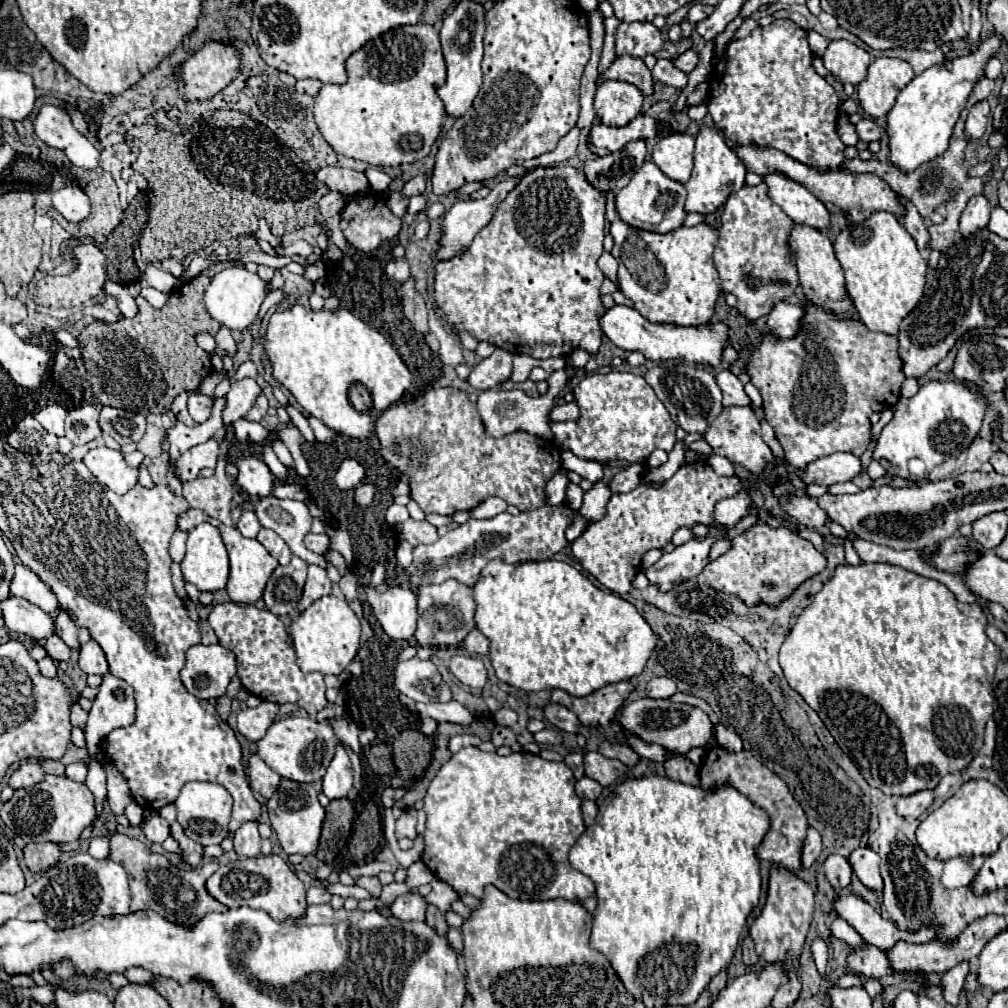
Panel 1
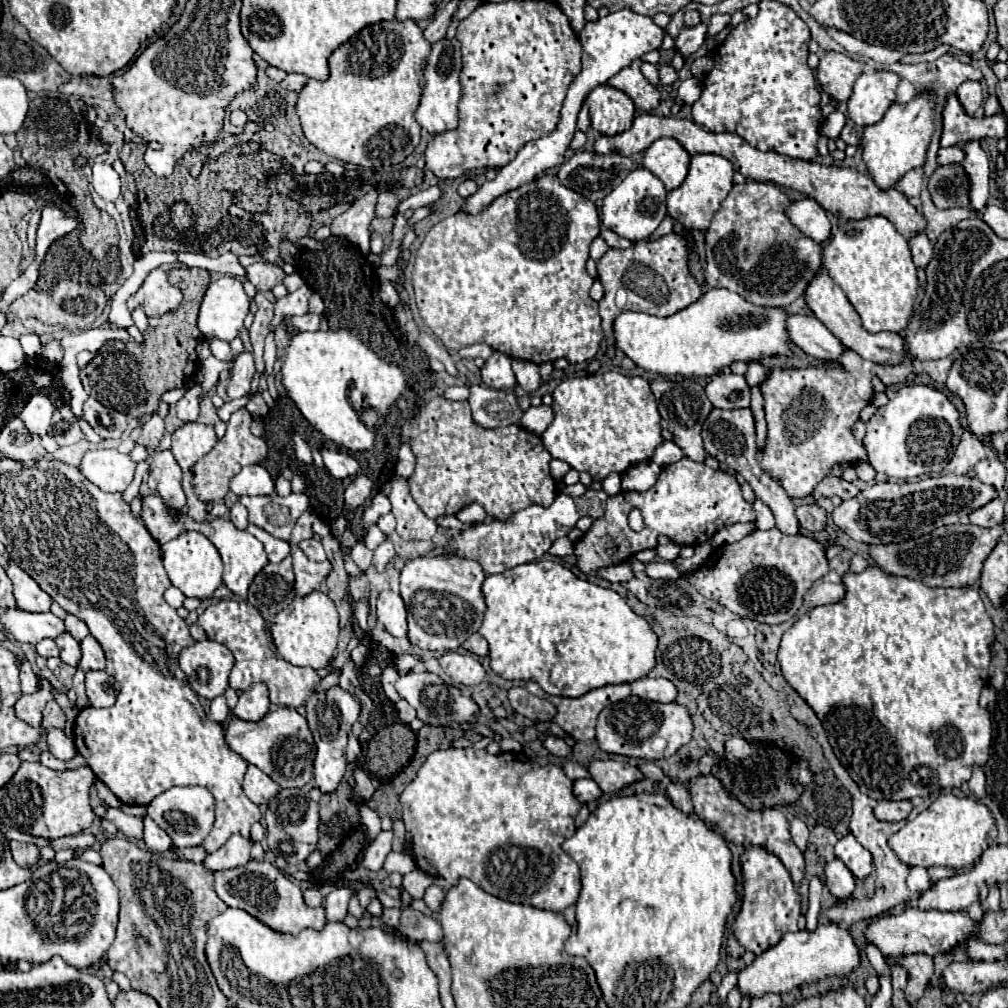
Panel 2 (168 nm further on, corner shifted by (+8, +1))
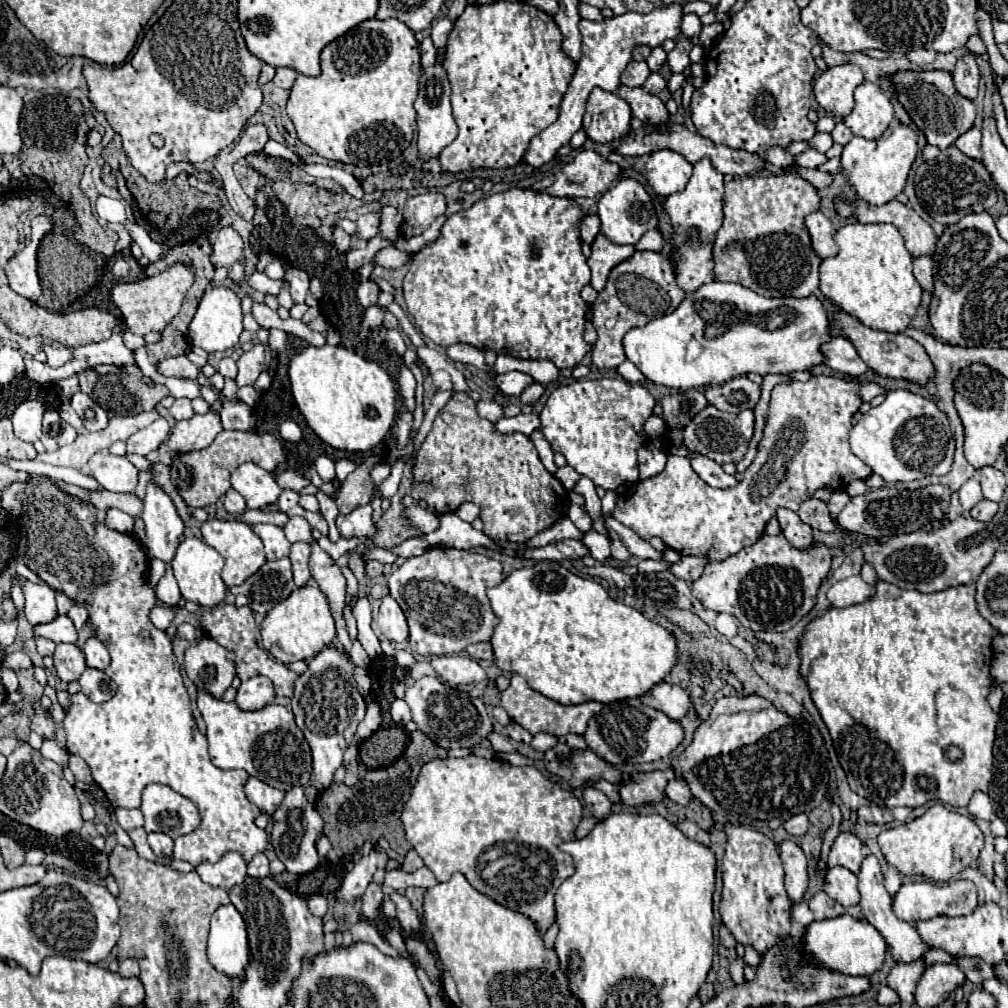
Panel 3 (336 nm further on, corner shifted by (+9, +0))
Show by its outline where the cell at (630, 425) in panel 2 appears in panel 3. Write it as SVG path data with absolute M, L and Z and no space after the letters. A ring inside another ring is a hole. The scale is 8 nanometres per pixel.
M623 378L617 380L577 380L569 386L559 386L541 410L541 432L545 440L551 444L553 452L561 452L567 458L567 464L573 466L579 474L591 478L595 486L603 490L615 490L627 480L637 480L637 450L647 442L647 432L643 430L645 420L653 414L655 398L637 382L625 382Z

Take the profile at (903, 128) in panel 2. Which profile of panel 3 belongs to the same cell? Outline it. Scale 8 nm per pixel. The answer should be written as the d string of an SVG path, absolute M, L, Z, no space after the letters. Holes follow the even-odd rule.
M897 122L895 126L889 126L877 140L867 140L867 138L855 136L843 148L841 166L843 166L847 180L855 188L857 196L869 204L881 206L881 204L893 200L899 192L903 192L909 170L917 158L917 152L919 152L917 134L909 126L903 126Z

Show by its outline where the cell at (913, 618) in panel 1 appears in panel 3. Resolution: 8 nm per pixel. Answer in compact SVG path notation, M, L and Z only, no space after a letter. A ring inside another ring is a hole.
M879 580L875 584L875 594L863 602L853 604L849 608L829 608L823 610L817 618L813 618L805 632L799 638L797 656L801 658L799 674L805 678L807 688L811 692L811 698L823 718L823 722L829 728L833 746L841 758L841 764L845 770L859 770L859 782L865 788L865 798L887 808L895 806L923 806L929 800L941 800L943 804L951 804L955 808L967 806L969 798L975 790L987 790L991 780L991 766L993 766L993 742L995 742L995 726L999 716L991 710L987 702L991 678L989 678L989 666L993 660L993 626L979 614L977 602L975 602L975 586L957 586L947 588L933 594L923 594L919 590L903 590L895 584L887 584Z

